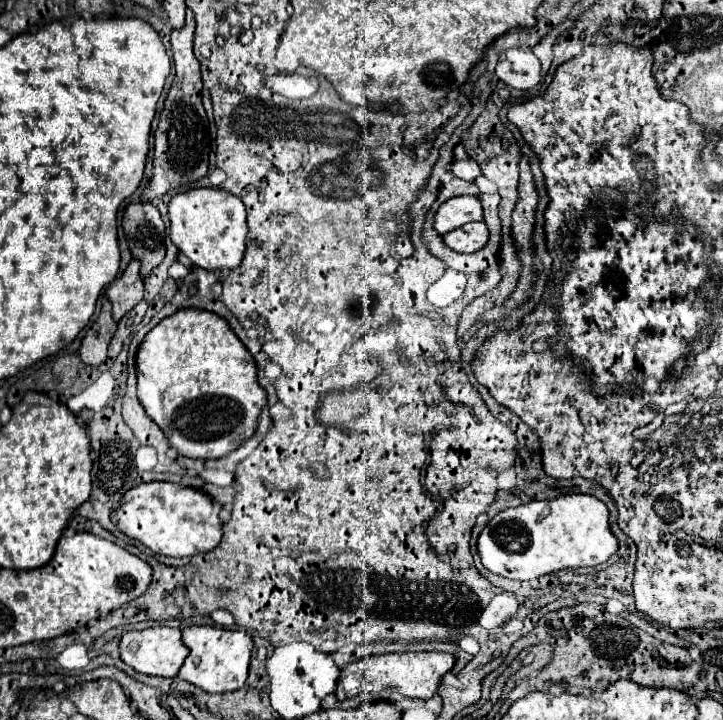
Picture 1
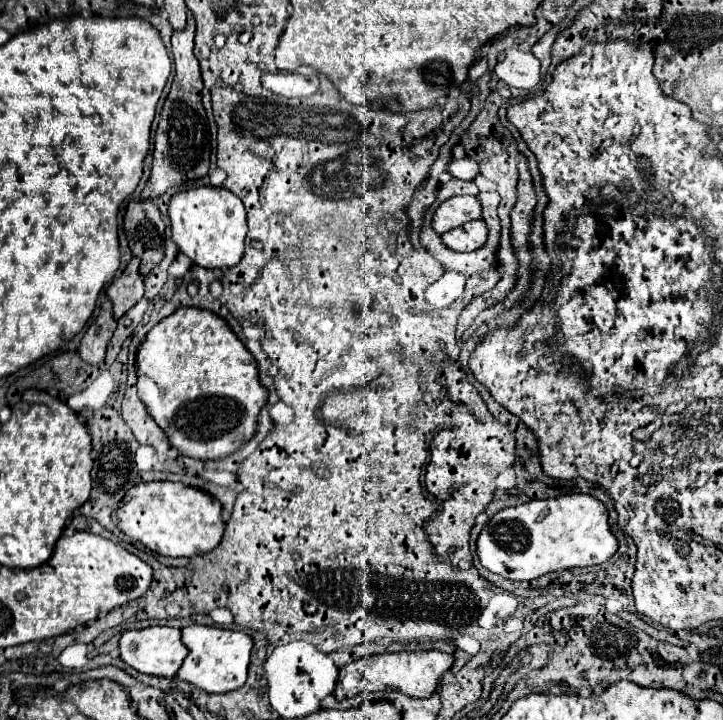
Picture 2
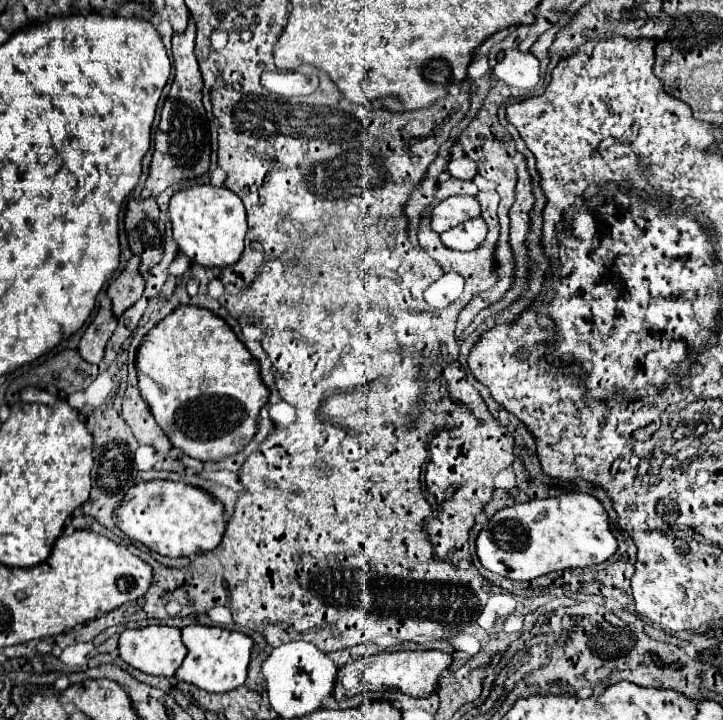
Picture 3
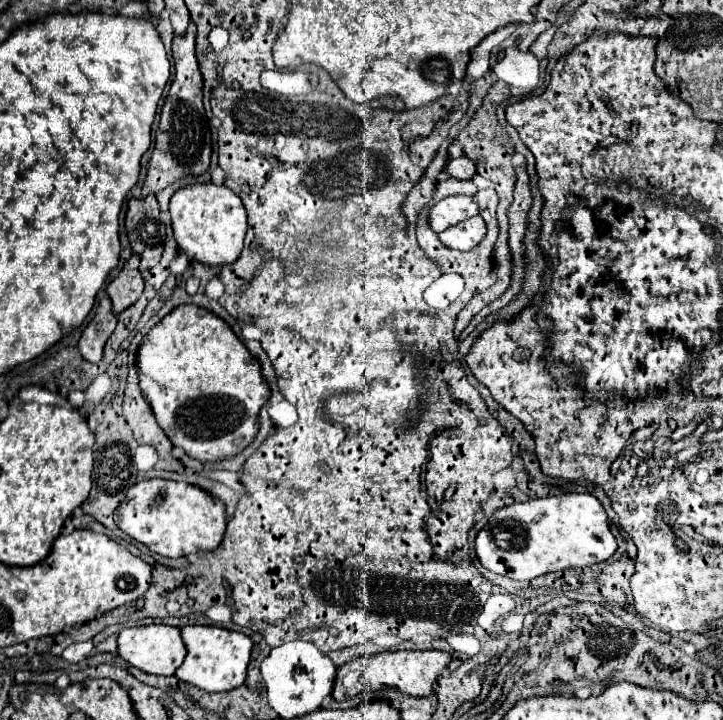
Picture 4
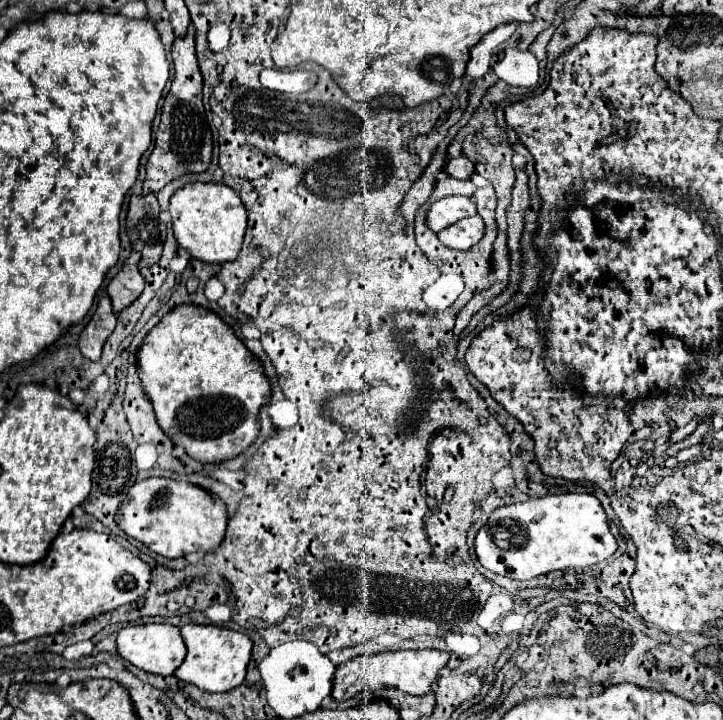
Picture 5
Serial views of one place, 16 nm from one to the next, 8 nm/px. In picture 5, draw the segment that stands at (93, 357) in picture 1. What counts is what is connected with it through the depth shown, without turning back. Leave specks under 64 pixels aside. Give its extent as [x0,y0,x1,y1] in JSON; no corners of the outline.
[78,294,116,362]

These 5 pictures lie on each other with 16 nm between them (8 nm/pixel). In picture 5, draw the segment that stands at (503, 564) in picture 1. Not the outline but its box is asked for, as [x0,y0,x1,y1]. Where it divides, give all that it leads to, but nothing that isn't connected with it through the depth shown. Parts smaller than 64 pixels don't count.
[474,492,618,580]

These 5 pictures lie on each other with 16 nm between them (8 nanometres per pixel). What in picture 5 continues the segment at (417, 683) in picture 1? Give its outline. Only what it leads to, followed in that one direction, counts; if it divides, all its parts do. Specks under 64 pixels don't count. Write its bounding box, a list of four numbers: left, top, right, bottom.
[332,650,450,700]

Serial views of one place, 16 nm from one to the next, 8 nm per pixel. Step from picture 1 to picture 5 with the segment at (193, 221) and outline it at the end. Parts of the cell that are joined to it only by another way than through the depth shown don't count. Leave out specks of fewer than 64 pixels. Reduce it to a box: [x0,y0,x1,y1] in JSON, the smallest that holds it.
[170,184,246,264]

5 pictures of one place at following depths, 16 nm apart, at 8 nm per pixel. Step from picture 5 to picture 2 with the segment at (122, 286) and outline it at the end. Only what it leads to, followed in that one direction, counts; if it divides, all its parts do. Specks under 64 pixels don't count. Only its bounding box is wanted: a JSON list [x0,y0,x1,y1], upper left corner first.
[106,258,144,320]

